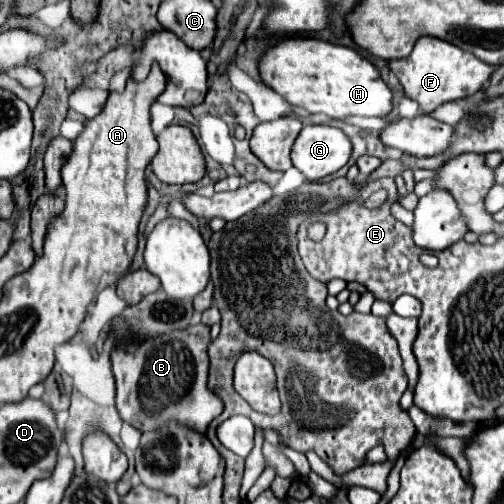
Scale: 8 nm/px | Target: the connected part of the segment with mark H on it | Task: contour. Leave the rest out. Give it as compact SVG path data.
M287 38L267 50L261 58L259 72L263 82L281 94L289 104L311 114L325 114L329 118L385 118L393 110L393 94L383 82L379 70L347 46L329 44L317 38Z

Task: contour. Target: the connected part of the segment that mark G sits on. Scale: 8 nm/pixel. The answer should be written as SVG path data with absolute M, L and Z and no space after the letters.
M307 124L291 150L293 166L311 182L335 174L349 158L351 140L343 130L325 124Z

